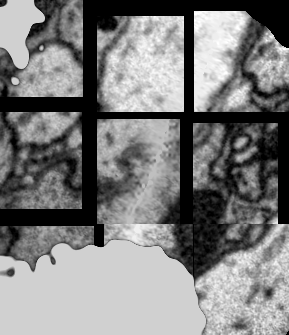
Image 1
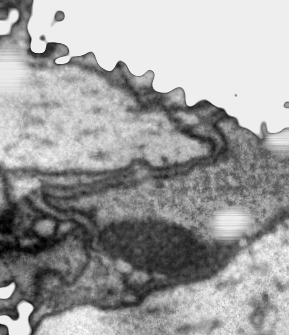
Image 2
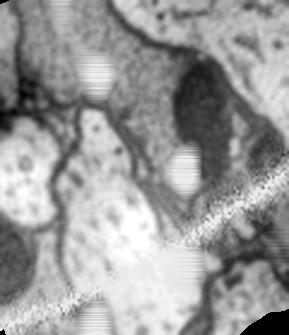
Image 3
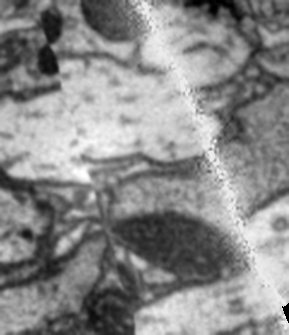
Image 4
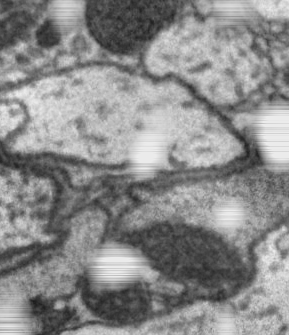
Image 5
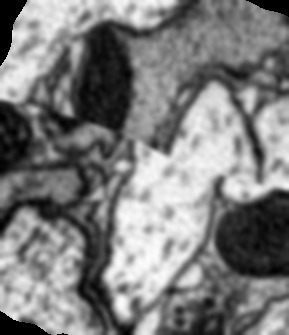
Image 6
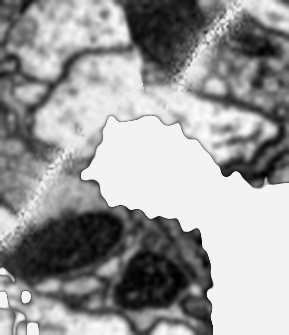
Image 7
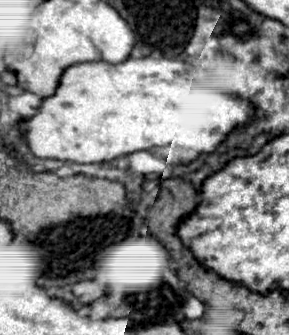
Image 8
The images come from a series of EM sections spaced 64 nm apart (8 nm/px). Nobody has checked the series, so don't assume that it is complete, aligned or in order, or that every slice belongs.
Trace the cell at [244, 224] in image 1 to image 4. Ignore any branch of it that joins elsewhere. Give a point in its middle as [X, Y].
[160, 277]

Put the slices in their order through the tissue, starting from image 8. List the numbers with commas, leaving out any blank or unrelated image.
8, 7, 6, 5, 4, 3, 2, 1

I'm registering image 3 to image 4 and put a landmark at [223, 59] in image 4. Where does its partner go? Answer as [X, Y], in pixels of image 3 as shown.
[23, 126]

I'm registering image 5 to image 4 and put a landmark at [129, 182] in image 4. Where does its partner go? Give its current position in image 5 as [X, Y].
[129, 190]

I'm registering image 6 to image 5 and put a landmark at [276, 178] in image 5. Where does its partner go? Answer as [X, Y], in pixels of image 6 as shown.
[204, 49]

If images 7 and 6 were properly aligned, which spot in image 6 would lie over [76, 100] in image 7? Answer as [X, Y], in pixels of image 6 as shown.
[229, 127]

